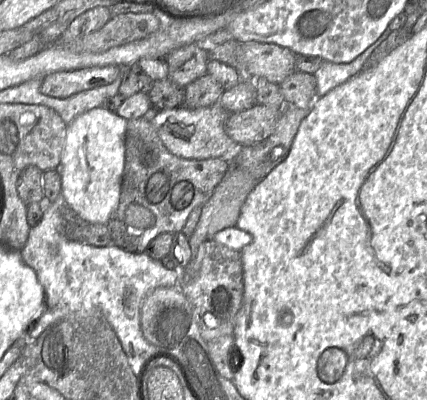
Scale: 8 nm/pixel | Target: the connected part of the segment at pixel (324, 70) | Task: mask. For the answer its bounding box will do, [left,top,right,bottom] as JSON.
[313,28,393,97]

